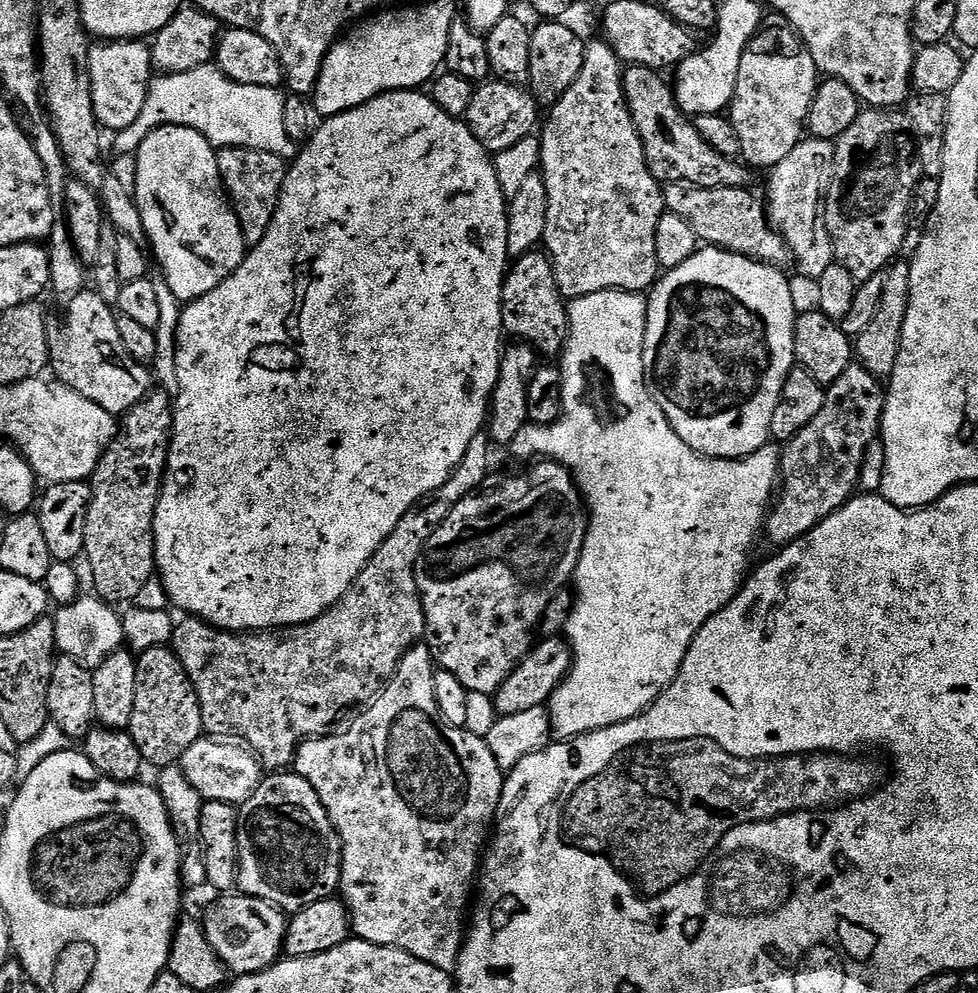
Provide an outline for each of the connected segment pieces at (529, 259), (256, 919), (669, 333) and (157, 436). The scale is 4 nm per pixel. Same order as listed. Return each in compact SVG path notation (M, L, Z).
M543 251L525 252L511 265L504 278L504 301L502 302L503 331L508 332L517 341L530 344L541 357L556 358L563 353L564 344L568 341L568 304L560 295L560 287L556 281L556 271L551 259Z
M224 894L205 916L202 916L204 937L218 954L225 969L236 976L261 972L281 959L288 937L289 917L268 900L243 894Z
M711 246L701 247L682 266L667 269L657 279L650 295L647 297L648 317L646 318L646 334L644 335L644 375L649 392L658 402L672 428L695 452L703 456L714 456L717 460L741 460L743 456L754 454L763 444L769 443L772 434L774 406L778 406L778 398L782 394L782 386L796 364L794 350L794 330L797 313L791 298L789 277L783 276L779 267L763 264L761 260L752 260L737 252L728 252L725 248Z
M159 390L153 391L151 394L144 397L143 400L141 400L140 404L129 411L122 420L122 423L119 425L116 439L113 440L110 447L108 447L107 451L104 452L103 459L100 460L100 465L96 468L96 472L93 476L90 477L90 483L92 486L92 509L88 512L88 529L86 530L86 542L84 543L85 549L86 549L86 560L88 556L88 564L90 567L92 567L92 580L94 583L96 583L95 591L99 593L101 597L105 601L108 602L116 602L114 600L132 600L135 598L136 595L139 594L140 591L143 590L144 587L147 586L148 583L151 582L152 576L154 580L154 573L157 571L156 566L156 507L158 506L158 502L160 501L160 489L164 487L164 478L168 470L168 449L172 447L172 417L174 415L174 400L171 395L167 396L164 392L159 392Z

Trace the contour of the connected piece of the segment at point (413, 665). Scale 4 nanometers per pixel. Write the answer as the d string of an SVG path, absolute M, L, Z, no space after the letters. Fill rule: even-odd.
M426 644L413 645L405 652L400 667L385 684L384 691L357 715L361 716L341 736L325 734L319 738L309 738L300 745L299 751L296 752L294 772L297 776L307 778L310 786L314 786L314 790L324 804L324 809L328 812L328 817L332 819L332 825L340 835L344 866L339 891L350 909L355 935L371 944L406 950L414 954L414 958L422 962L430 962L430 966L452 974L460 963L460 952L464 949L466 939L464 915L467 912L469 915L470 905L474 900L474 889L478 884L478 873L482 868L482 857L485 855L490 833L497 823L498 813L502 808L506 772L500 768L485 737L475 736L467 728L455 728L444 719L437 698L436 673L436 658L431 647Z

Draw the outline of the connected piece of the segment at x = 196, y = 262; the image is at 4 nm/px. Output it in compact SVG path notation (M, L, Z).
M167 124L161 128L156 128L142 142L142 146L134 154L136 160L136 188L134 187L134 195L136 197L136 205L142 214L142 226L147 243L152 243L150 247L151 255L160 263L160 268L164 271L164 276L168 279L168 288L174 295L180 299L180 302L191 302L198 300L210 294L212 290L218 287L226 278L230 278L238 266L242 266L246 255L246 245L244 243L244 231L238 222L236 212L232 205L228 202L228 197L224 190L224 183L220 181L220 171L218 170L218 162L216 161L217 149L206 139L198 130L187 128L186 126L178 126L177 124Z

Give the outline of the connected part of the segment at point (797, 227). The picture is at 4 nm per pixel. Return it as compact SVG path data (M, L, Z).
M804 138L794 146L788 157L771 169L766 211L768 221L788 244L791 259L796 260L795 271L806 278L819 280L834 262L832 239L826 230L824 197L832 183L832 164L836 160L836 146L831 140Z

